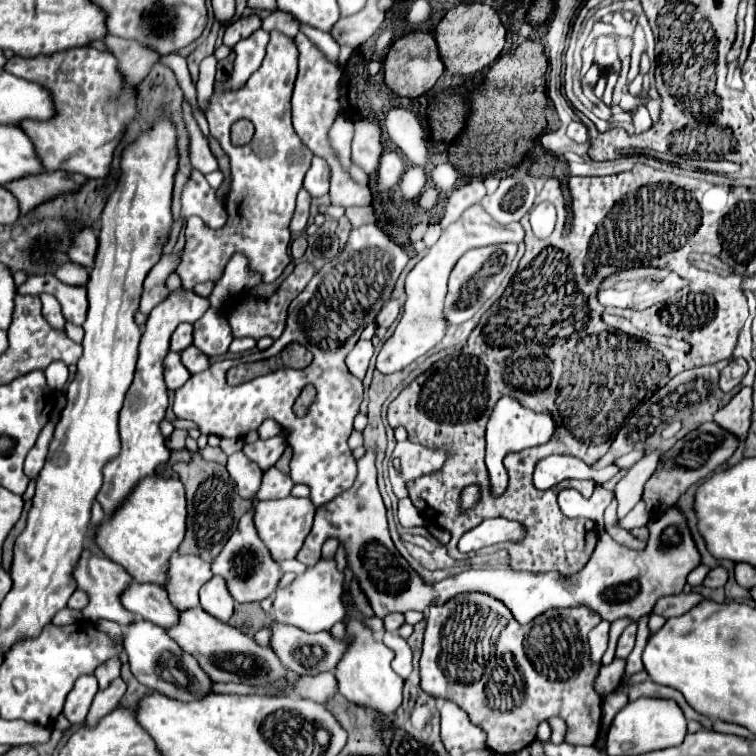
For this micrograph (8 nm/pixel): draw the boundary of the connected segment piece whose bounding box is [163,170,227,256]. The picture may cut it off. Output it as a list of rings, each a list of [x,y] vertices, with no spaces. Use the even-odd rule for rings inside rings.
[[[191,170],[191,176],[189,176],[189,180],[183,186],[181,204],[183,204],[181,216],[171,226],[167,244],[163,246],[163,256],[167,256],[167,254],[173,252],[175,244],[177,244],[177,238],[179,238],[179,232],[183,228],[183,222],[189,216],[195,214],[195,216],[203,218],[203,222],[209,228],[221,228],[225,224],[225,220],[227,220],[225,206],[219,204],[215,190],[207,184],[205,176],[201,172],[197,172],[197,170]]]

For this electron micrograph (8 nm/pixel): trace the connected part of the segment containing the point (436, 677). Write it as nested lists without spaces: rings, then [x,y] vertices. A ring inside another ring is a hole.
[[[455,596],[449,604],[429,606],[421,656],[421,688],[435,698],[455,702],[463,712],[467,712],[471,724],[487,732],[487,744],[493,752],[513,754],[527,748],[535,740],[539,722],[549,720],[551,716],[561,716],[567,722],[565,742],[571,746],[593,746],[599,736],[603,698],[593,686],[601,664],[591,660],[587,636],[597,624],[597,614],[587,608],[565,608],[537,616],[533,628],[521,628],[511,612],[491,596]],[[527,636],[533,640],[533,664],[525,650]]]

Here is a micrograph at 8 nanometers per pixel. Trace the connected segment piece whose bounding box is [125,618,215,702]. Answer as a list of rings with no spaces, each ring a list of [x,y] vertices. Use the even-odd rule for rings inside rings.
[[[137,618],[127,628],[127,632],[125,632],[125,652],[129,656],[133,676],[141,684],[145,684],[147,688],[151,688],[159,694],[165,694],[165,696],[181,700],[181,702],[193,702],[193,700],[199,700],[199,698],[213,692],[215,682],[199,666],[199,662],[189,652],[181,650],[179,644],[173,638],[169,638],[169,634],[165,634],[163,628],[151,624],[151,622]]]

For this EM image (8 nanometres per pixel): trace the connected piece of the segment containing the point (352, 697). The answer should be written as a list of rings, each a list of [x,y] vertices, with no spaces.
[[[351,620],[347,624],[347,634],[353,638],[353,642],[335,668],[341,696],[345,696],[351,704],[369,708],[381,716],[393,714],[403,702],[403,678],[397,676],[391,668],[395,652],[383,642],[377,642],[361,620]]]

